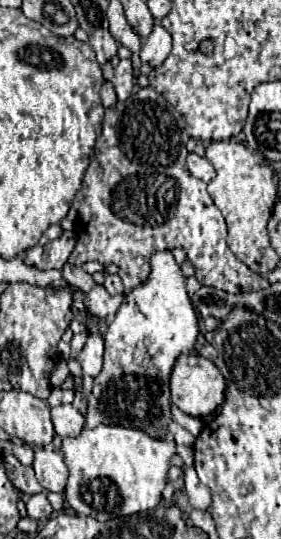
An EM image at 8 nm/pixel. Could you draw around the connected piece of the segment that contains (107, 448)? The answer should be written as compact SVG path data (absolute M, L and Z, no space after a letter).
M105 426L83 430L77 438L63 438L63 458L69 468L65 498L69 506L83 516L107 522L115 516L133 516L153 510L161 502L161 492L167 484L171 458L179 454L191 458L193 450L177 446L173 440L155 440L137 428Z

